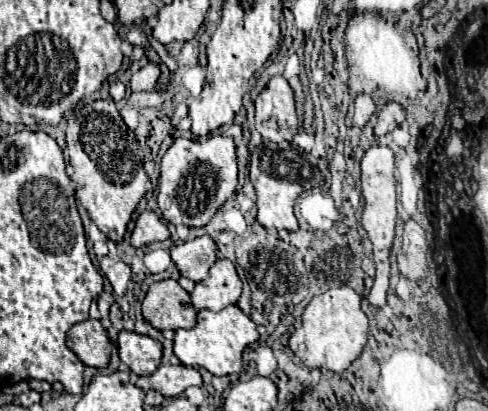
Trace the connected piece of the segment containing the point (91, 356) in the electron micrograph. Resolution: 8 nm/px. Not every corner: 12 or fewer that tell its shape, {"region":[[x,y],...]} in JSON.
{"region":[[99,320],[67,332],[67,346],[85,366],[105,368],[111,342]]}

